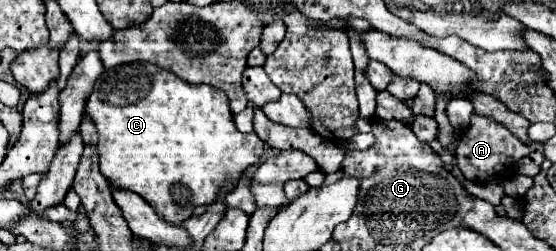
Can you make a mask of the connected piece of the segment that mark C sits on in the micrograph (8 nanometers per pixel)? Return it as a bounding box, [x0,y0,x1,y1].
[86,61,264,223]

